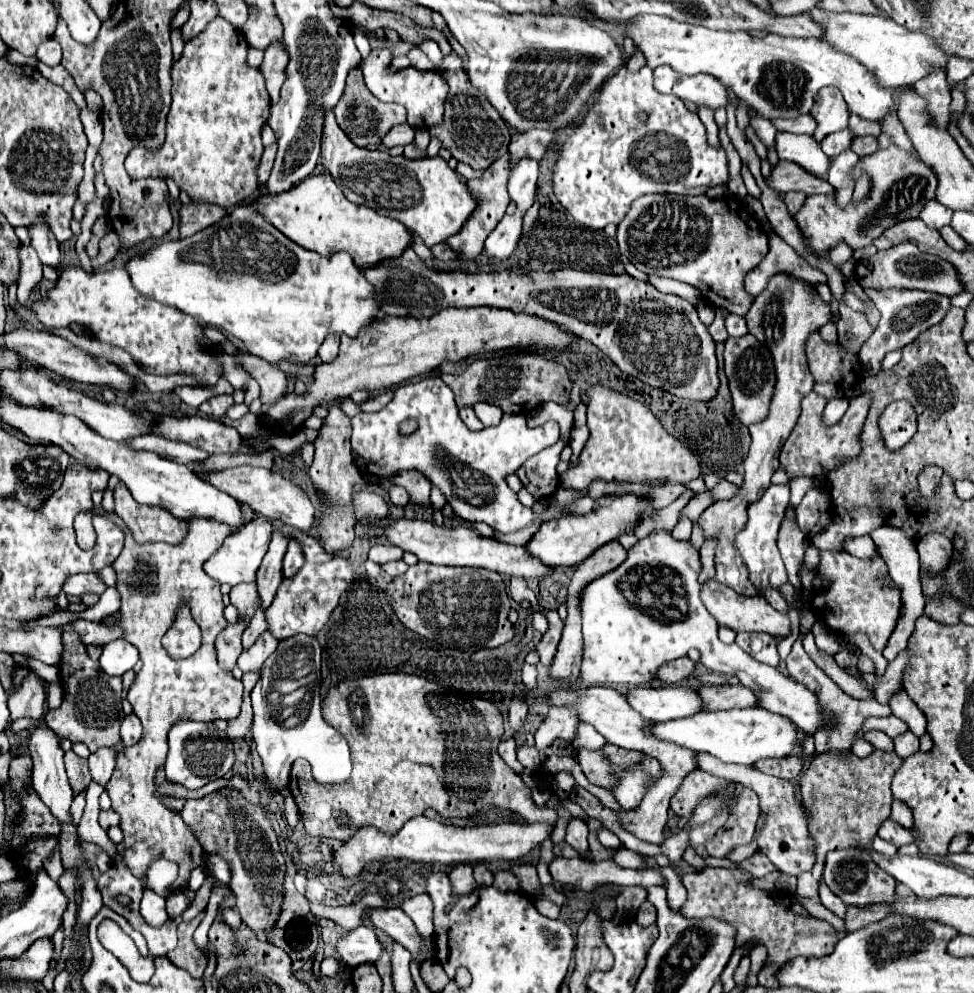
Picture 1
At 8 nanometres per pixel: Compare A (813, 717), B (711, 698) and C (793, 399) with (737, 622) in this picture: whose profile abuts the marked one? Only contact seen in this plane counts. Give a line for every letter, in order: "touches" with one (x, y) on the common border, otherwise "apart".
A: touches (706, 607)
B: apart
C: touches (734, 590)

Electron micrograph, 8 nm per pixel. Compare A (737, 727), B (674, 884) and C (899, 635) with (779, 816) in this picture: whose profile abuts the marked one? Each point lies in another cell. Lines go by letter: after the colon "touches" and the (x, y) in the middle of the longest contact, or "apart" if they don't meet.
A: touches (723, 760)
B: apart
C: apart

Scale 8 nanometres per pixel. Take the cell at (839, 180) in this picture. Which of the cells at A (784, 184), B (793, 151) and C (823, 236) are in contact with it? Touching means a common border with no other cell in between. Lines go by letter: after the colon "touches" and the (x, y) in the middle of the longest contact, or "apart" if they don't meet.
A: touches (831, 185)
B: touches (828, 169)
C: touches (838, 203)

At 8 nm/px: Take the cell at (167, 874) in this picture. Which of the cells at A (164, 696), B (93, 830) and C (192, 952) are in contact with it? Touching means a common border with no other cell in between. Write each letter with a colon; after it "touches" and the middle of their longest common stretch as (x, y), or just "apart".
A: touches (167, 858)
B: apart
C: apart

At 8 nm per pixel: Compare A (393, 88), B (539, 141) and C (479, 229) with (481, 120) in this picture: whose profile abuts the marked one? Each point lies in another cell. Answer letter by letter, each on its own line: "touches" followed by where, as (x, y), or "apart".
A: touches (445, 102)
B: touches (509, 142)
C: touches (495, 160)

